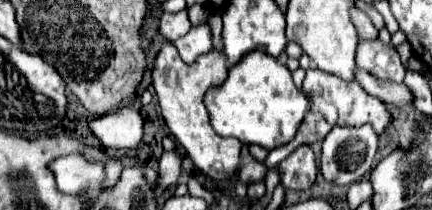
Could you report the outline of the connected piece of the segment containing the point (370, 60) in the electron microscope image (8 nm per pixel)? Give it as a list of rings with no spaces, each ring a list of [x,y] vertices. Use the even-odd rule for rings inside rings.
[[[360,41],[356,63],[382,81],[404,81],[406,69],[398,53],[392,45],[384,45],[382,41]]]

